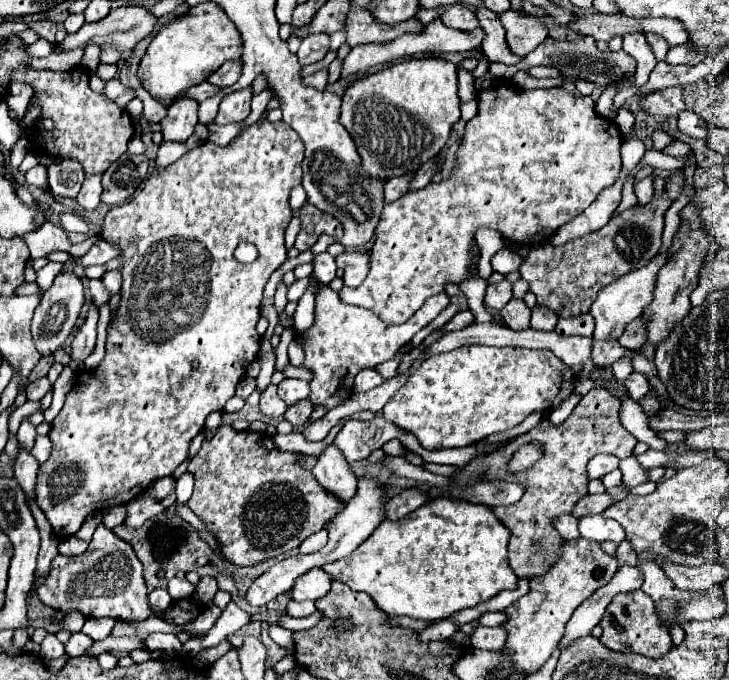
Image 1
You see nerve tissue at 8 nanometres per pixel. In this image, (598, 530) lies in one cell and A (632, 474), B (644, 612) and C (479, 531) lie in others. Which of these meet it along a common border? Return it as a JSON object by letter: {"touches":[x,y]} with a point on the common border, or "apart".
{"A":"apart","B":"apart","C":"apart"}

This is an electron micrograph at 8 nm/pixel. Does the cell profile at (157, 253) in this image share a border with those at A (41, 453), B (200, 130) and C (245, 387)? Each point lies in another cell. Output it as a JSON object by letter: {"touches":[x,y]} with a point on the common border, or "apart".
{"A":{"touches":[51,449]},"B":{"touches":[198,145]},"C":{"touches":[237,383]}}

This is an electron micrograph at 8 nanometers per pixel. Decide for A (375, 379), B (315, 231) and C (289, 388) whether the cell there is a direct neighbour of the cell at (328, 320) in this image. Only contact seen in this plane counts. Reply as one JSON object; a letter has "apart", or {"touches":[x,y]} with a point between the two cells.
{"A":{"touches":[357,373]},"B":"apart","C":{"touches":[309,389]}}

